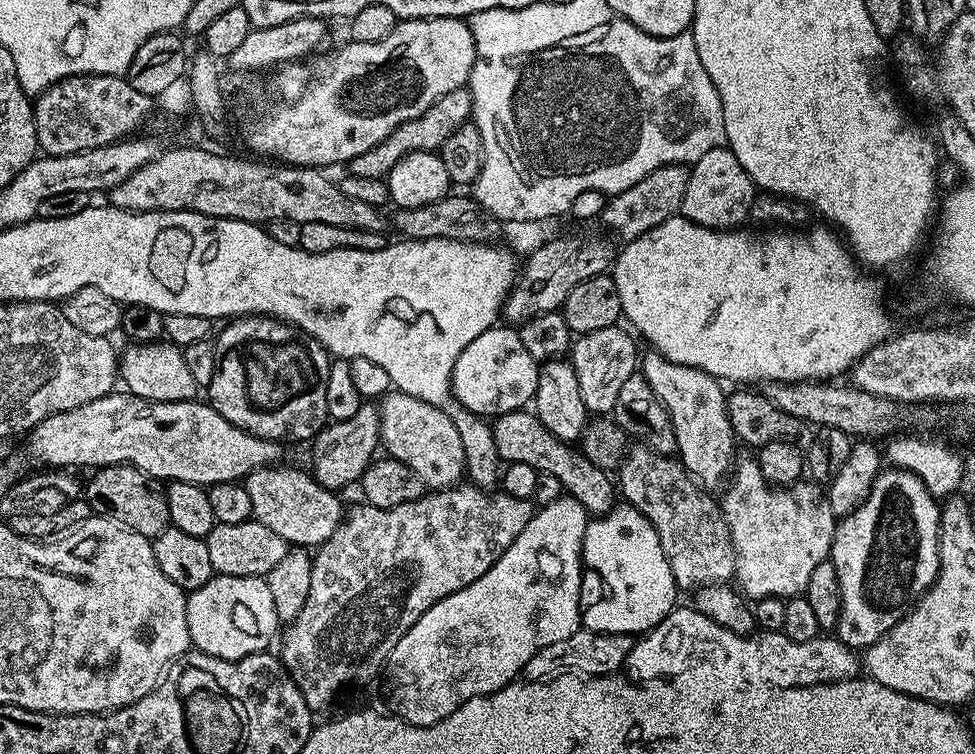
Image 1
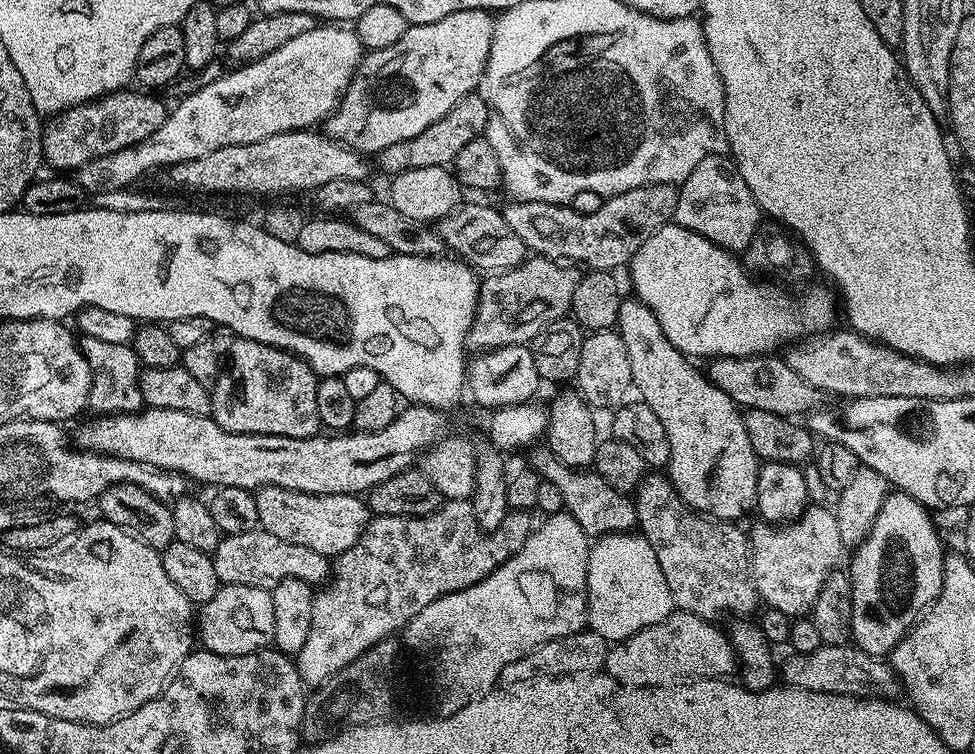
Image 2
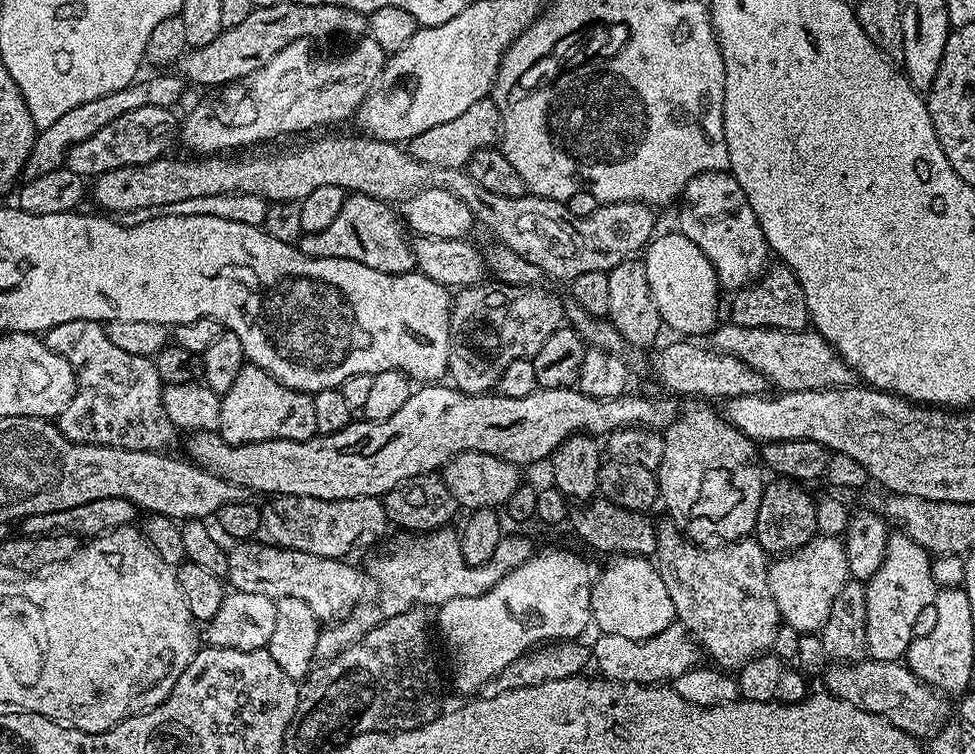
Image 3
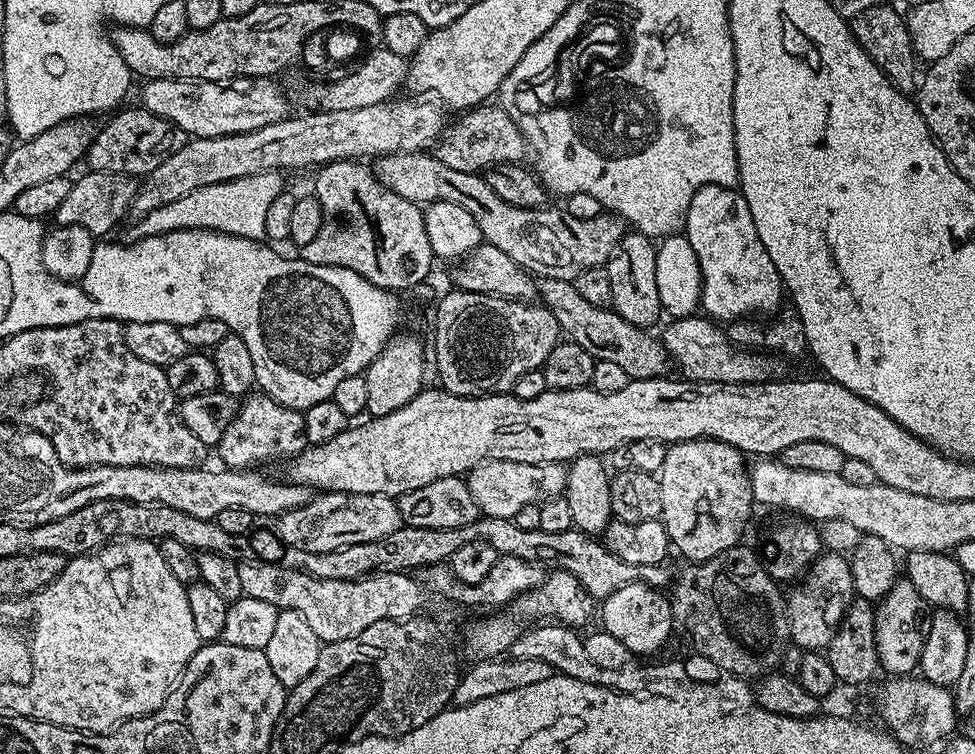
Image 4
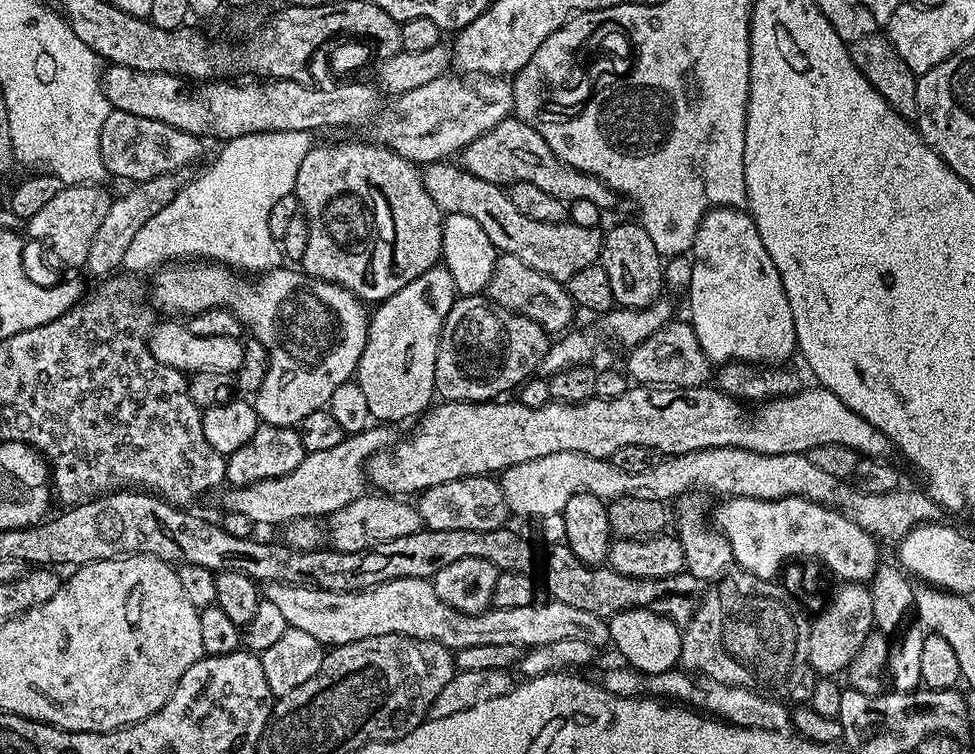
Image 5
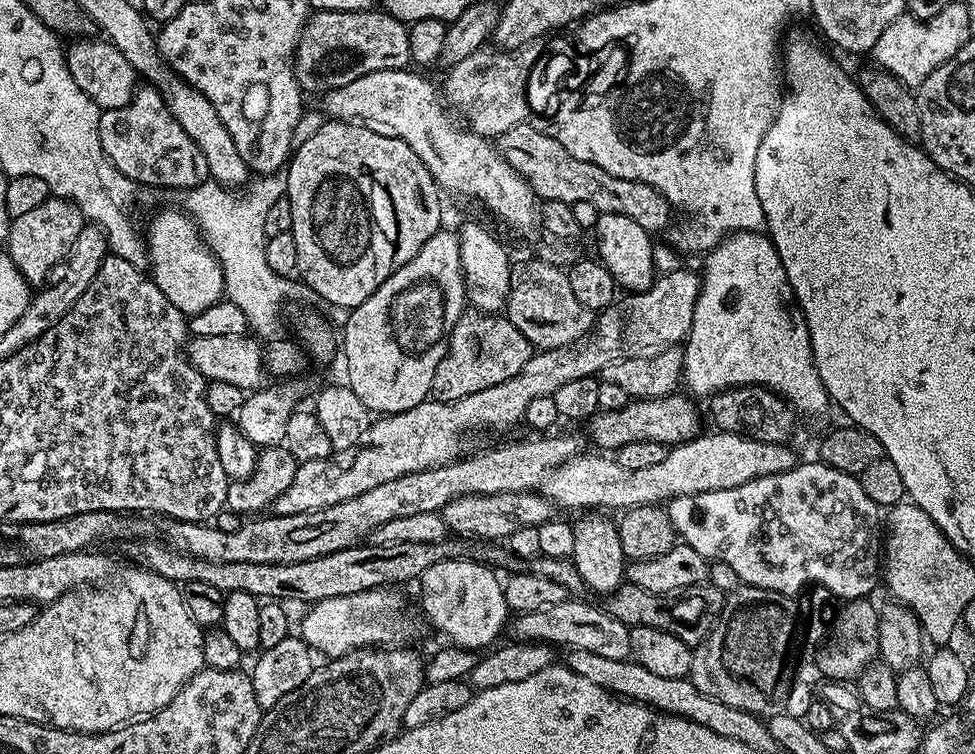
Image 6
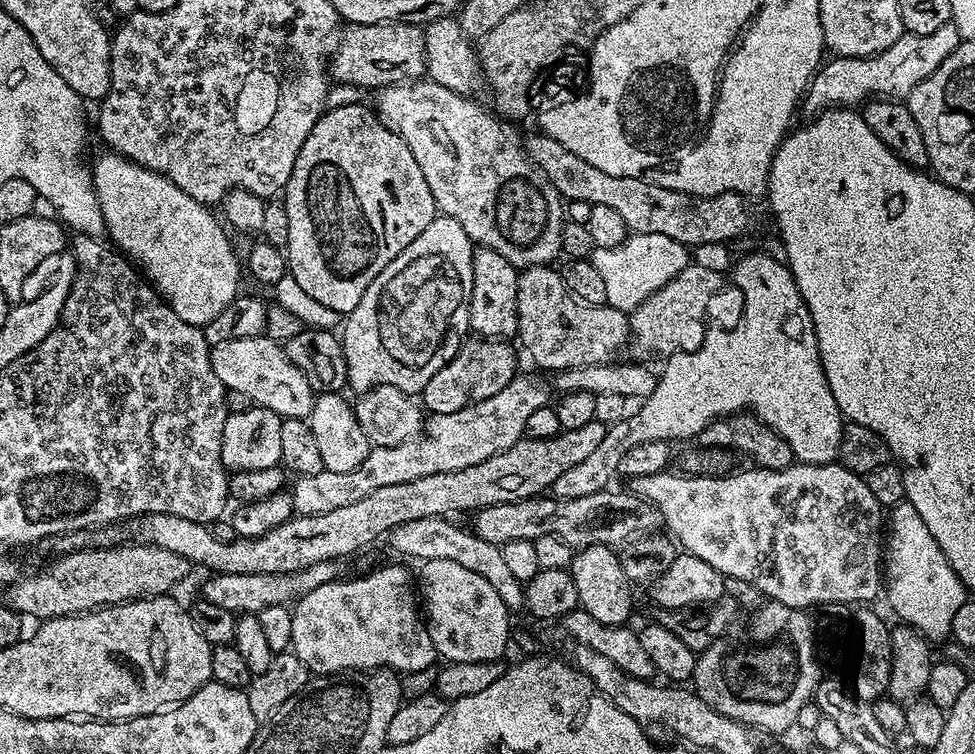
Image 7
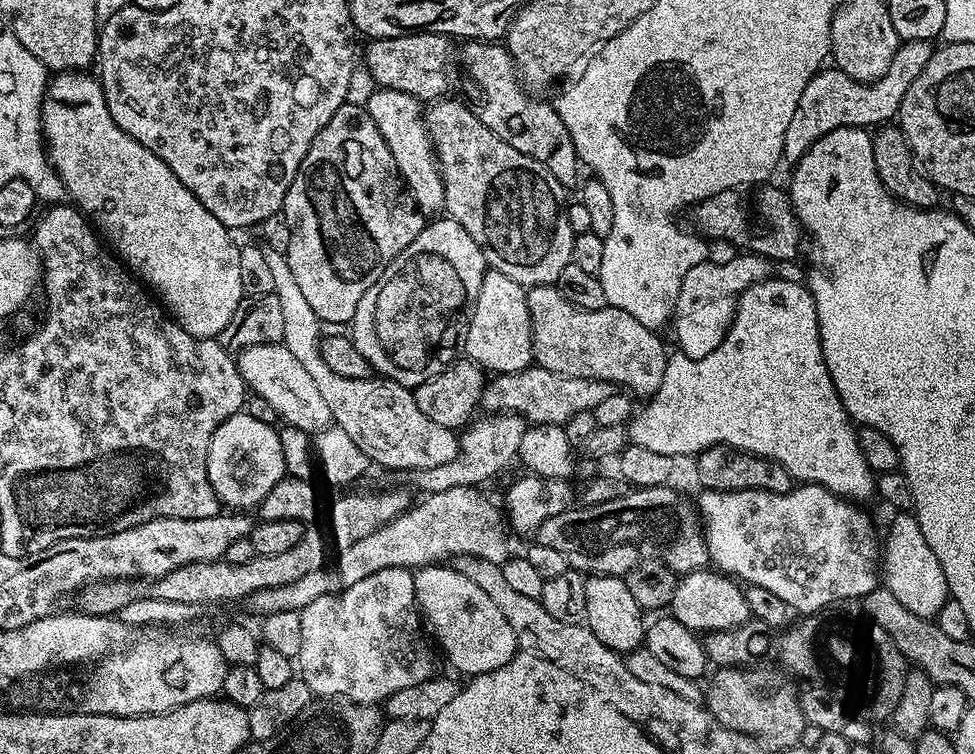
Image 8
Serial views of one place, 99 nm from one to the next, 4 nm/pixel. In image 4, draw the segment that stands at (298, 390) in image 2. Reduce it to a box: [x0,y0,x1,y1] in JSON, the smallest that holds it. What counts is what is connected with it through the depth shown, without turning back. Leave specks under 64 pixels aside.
[218,394,306,470]

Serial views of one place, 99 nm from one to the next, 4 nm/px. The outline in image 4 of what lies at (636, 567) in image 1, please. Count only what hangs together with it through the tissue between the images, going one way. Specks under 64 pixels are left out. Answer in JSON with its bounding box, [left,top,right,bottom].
[598,584,674,658]

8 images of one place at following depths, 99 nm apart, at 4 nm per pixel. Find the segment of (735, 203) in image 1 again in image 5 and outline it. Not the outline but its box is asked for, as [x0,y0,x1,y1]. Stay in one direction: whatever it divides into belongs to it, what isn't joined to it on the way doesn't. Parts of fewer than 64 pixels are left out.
[686,208,797,366]

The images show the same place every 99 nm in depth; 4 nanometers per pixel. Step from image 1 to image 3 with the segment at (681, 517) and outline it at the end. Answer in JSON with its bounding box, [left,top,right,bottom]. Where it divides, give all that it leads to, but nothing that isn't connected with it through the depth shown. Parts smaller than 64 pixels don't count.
[654,522,780,670]

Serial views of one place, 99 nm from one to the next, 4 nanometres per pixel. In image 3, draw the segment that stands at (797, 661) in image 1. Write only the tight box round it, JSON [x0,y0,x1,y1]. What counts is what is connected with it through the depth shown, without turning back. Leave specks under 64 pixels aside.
[591,622,950,738]

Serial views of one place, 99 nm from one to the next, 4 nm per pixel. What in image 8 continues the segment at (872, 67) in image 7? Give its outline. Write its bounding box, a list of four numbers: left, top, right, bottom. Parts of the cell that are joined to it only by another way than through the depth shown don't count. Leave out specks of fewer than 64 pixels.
[783,40,933,162]

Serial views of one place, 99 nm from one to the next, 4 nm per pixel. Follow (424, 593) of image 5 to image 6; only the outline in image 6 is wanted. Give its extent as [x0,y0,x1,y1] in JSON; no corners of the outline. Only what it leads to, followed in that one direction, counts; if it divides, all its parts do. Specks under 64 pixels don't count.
[510,598,633,660]

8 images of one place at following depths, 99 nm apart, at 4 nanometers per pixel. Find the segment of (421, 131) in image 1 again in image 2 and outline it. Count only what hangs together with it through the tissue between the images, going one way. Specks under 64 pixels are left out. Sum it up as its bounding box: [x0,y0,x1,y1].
[378,91,488,177]

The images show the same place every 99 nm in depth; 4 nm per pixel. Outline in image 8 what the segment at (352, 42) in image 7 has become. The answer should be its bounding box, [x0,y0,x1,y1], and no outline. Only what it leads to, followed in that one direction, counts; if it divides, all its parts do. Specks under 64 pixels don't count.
[362,32,449,102]

